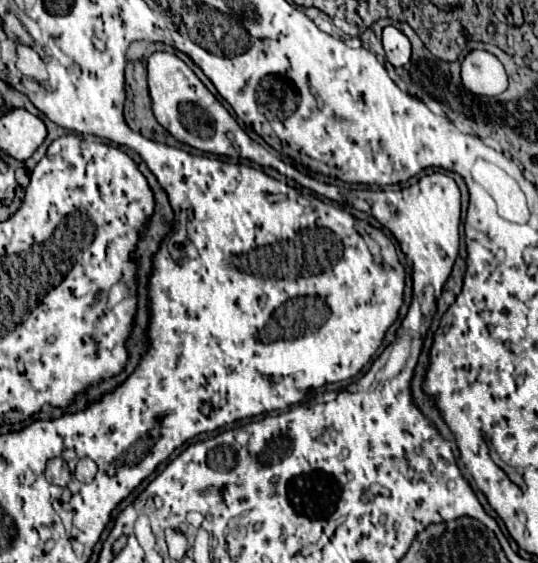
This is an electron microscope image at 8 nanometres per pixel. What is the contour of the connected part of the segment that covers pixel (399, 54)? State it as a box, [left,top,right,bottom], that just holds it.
[382,26,410,66]

